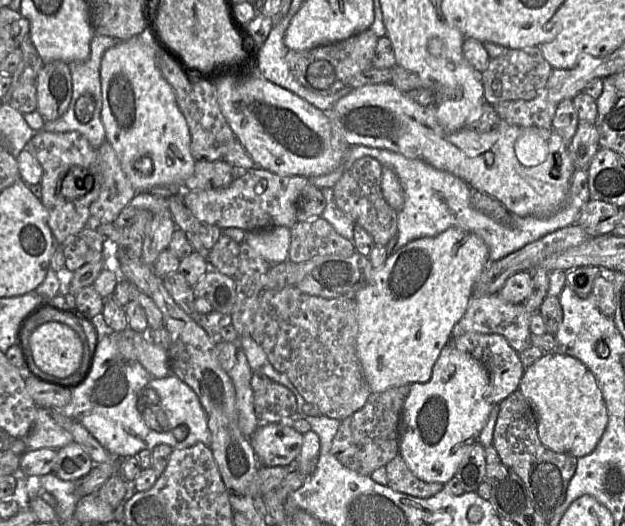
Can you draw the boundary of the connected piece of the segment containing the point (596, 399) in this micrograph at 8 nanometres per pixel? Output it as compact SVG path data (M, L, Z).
M546 353L525 369L518 391L531 404L545 447L576 458L596 448L607 426L607 408L594 375L581 361L564 354Z

